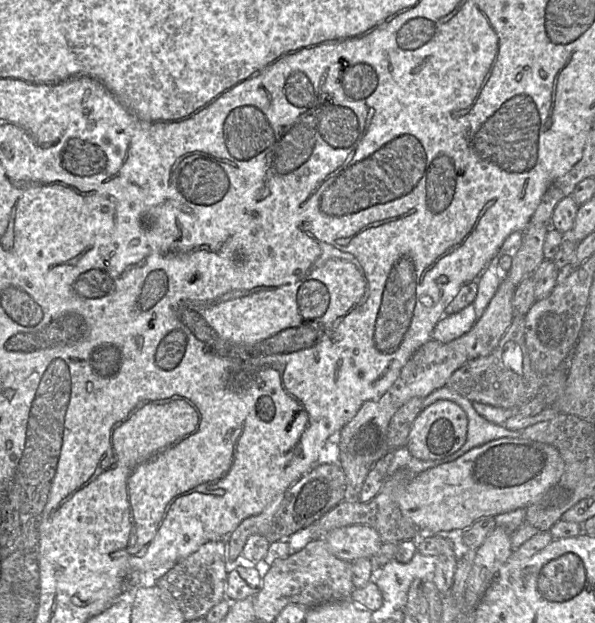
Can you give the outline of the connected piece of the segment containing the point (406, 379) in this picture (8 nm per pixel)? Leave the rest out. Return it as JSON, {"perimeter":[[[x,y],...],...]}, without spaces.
{"perimeter":[[[504,278],[481,318],[467,333],[448,343],[431,339],[418,348],[386,393],[377,401],[366,401],[354,418],[340,430],[341,452],[362,458],[372,465],[382,459],[389,452],[387,431],[390,420],[400,407],[412,398],[424,399],[445,387],[457,369],[473,359],[490,355],[497,348],[514,318],[512,300],[516,287]]]}

